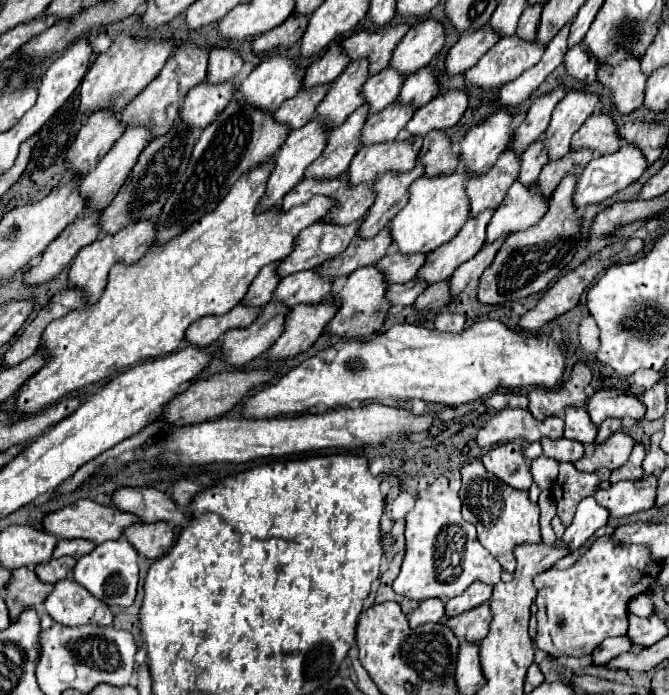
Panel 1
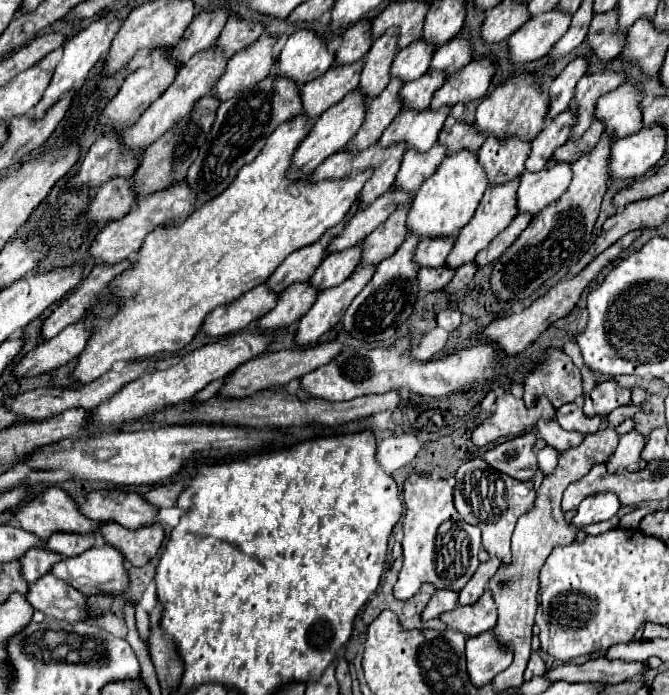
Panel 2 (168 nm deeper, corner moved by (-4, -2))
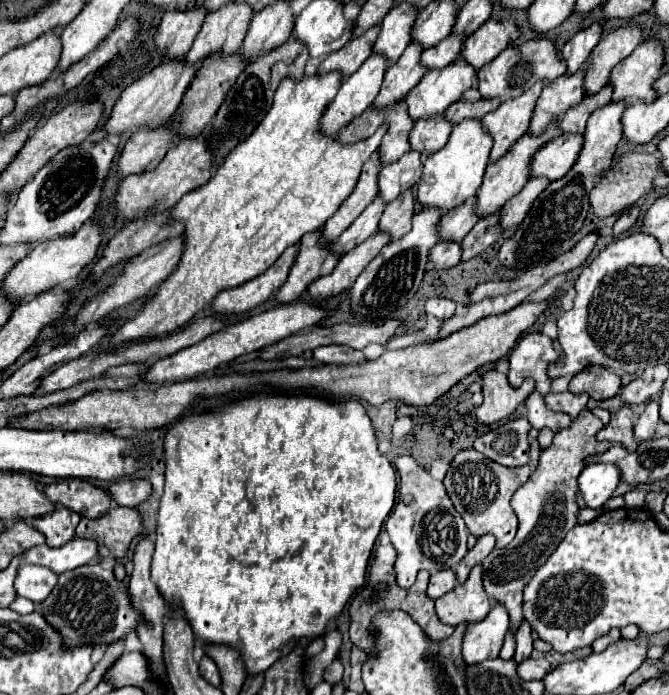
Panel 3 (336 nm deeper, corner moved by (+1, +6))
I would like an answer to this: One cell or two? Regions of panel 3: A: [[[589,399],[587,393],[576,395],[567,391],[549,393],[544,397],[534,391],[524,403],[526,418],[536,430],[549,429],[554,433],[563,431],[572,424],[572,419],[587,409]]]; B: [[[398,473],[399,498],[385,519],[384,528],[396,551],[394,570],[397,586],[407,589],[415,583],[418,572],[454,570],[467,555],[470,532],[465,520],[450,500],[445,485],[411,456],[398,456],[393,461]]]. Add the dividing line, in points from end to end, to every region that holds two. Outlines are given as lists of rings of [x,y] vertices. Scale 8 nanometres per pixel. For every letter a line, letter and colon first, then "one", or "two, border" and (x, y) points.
A: two, border (544, 397), (544, 403), (551, 410), (565, 413), (571, 419)
B: one

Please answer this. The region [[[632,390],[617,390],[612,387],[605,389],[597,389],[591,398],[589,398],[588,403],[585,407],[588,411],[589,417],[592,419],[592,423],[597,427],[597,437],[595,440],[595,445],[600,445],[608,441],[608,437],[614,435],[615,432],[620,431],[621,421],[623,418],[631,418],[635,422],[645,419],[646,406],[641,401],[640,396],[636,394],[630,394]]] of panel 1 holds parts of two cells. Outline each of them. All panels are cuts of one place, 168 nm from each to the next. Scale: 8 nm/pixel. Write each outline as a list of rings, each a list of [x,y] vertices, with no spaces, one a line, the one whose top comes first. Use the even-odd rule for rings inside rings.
[[[612,387],[597,389],[585,407],[592,423],[600,426],[607,418],[631,418],[635,422],[645,419],[646,406],[640,396],[630,394],[632,390],[617,390]]]
[[[607,418],[606,421],[601,422],[597,426],[597,437],[595,445],[600,445],[608,441],[608,437],[614,435],[615,432],[620,431],[621,420],[618,418]]]

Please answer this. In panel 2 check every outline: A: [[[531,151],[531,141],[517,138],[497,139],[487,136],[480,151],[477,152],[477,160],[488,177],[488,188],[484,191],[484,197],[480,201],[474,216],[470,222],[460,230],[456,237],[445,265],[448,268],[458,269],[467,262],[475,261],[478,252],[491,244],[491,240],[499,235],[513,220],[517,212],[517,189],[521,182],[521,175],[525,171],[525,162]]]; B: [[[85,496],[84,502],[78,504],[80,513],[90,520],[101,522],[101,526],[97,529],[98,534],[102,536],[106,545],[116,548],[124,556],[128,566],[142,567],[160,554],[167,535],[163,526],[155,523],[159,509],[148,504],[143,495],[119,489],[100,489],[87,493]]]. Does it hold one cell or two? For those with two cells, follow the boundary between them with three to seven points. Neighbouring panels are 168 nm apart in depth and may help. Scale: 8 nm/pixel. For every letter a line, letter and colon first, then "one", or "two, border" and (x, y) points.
A: two, border (520, 176), (517, 175), (503, 183), (489, 185)
B: two, border (101, 523), (116, 521), (131, 529), (144, 524), (154, 523)

